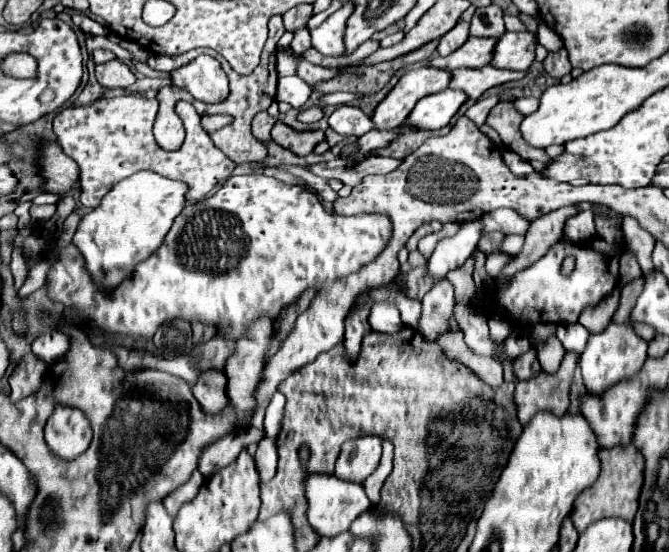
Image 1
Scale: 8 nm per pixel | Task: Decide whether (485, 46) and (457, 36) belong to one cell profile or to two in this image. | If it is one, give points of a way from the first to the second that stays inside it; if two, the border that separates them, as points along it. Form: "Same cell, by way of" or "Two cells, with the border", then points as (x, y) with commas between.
Two cells, with the border (436, 55), (441, 57), (450, 55), (459, 47), (462, 47), (463, 43), (470, 36)

